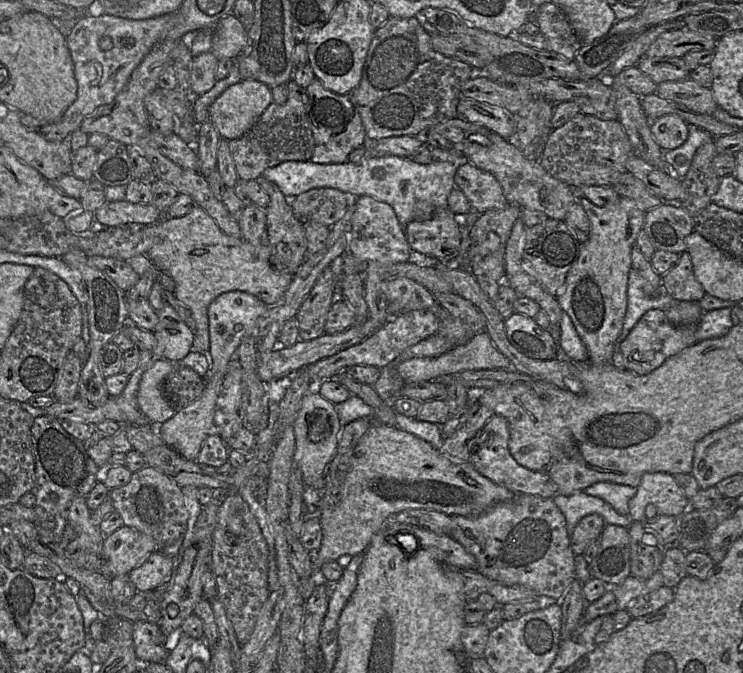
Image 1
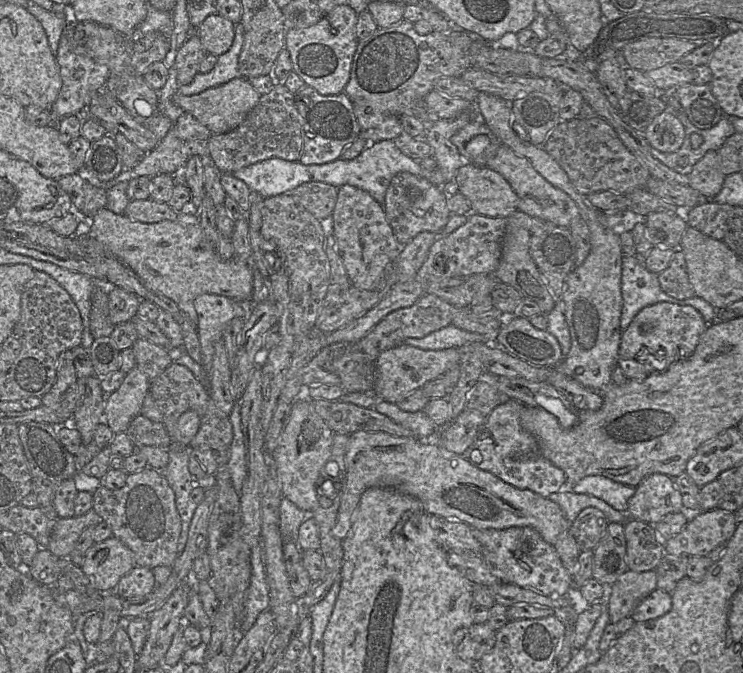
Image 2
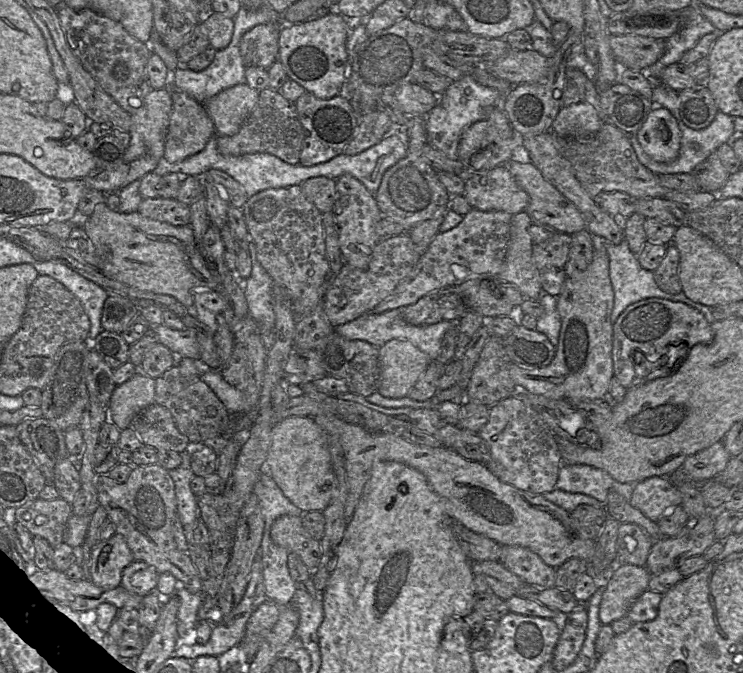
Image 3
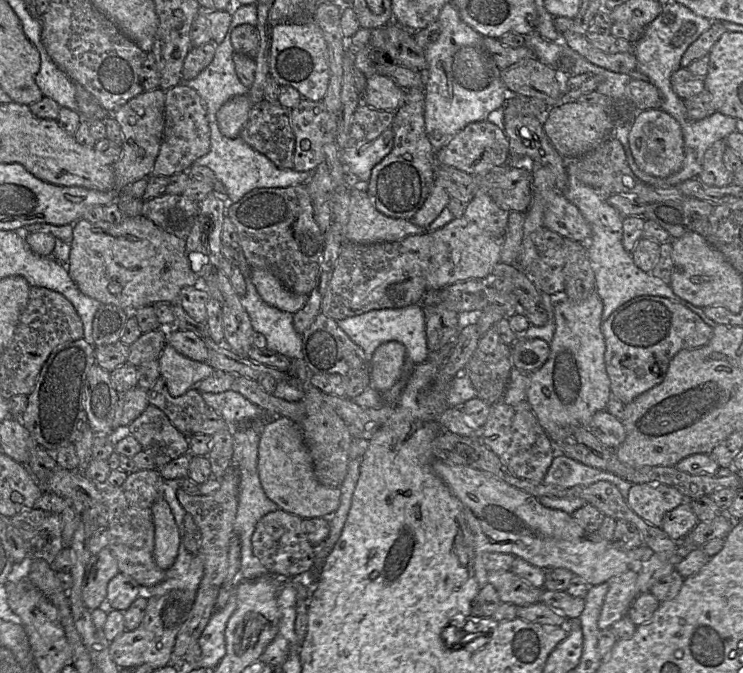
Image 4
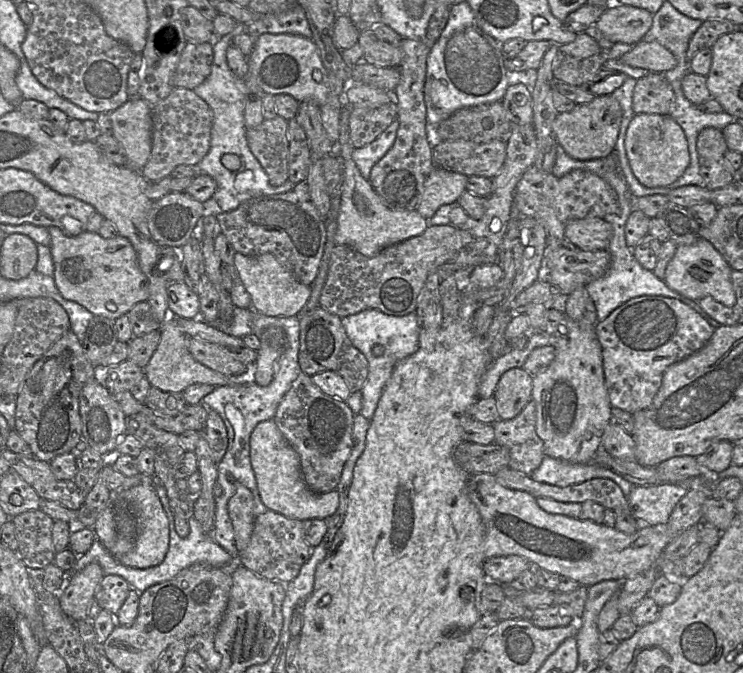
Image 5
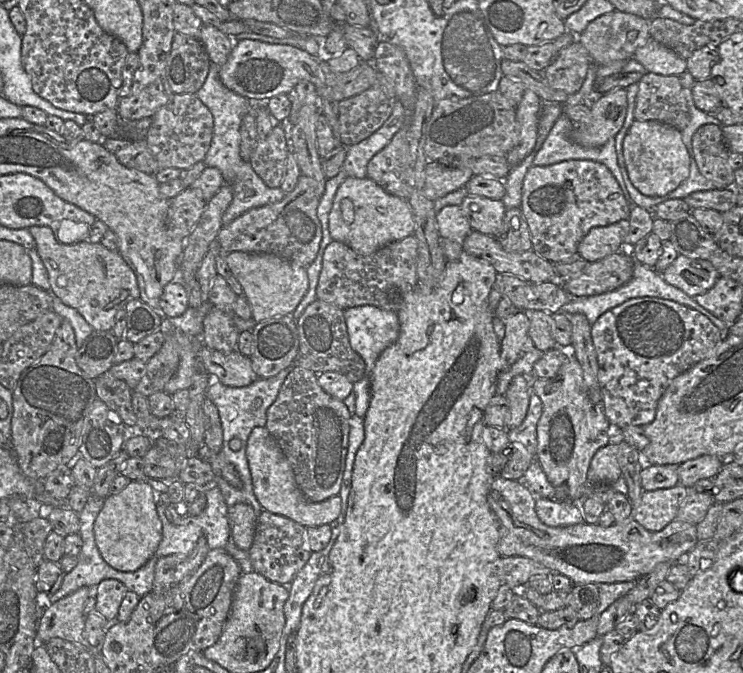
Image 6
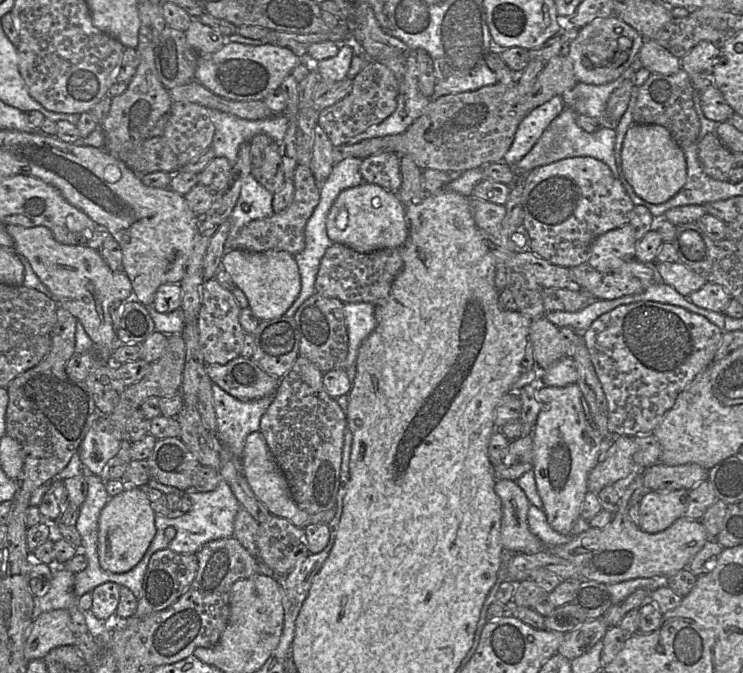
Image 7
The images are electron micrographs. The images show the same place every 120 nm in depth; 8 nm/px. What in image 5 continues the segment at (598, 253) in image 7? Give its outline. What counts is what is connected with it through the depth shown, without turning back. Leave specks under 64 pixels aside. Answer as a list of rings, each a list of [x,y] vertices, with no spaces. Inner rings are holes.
[[[598,217],[573,219],[565,226],[566,239],[585,251],[608,250],[612,235],[612,225]]]

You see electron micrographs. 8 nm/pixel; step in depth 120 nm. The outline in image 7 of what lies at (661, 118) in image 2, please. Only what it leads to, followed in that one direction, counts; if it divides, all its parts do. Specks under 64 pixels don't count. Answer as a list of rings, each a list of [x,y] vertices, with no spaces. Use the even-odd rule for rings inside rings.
[[[633,123],[627,130],[621,149],[624,177],[634,192],[646,202],[661,204],[675,196],[684,186],[687,177],[683,149],[670,132],[658,124]]]

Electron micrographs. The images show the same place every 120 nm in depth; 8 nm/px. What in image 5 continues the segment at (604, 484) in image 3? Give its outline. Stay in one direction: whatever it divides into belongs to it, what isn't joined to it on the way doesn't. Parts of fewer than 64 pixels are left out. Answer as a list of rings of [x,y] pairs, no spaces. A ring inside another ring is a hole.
[[[544,456],[540,466],[529,475],[533,480],[558,487],[580,484],[593,478],[609,478],[628,497],[633,485],[611,469],[594,462],[580,464]]]

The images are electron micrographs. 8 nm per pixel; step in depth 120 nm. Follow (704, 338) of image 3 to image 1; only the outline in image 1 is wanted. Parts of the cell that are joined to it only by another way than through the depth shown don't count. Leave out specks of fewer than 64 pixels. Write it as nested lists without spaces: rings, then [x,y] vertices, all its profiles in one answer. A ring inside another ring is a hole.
[[[666,309],[647,311],[630,330],[625,339],[618,344],[626,369],[636,375],[646,375],[660,367],[666,359],[674,356],[697,342],[697,325],[673,325],[666,316]]]

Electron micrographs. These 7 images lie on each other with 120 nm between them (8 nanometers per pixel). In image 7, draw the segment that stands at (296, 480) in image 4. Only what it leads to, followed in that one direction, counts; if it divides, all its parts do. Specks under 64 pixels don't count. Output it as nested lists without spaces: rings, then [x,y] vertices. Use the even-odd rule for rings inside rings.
[[[260,431],[252,432],[246,438],[242,454],[243,474],[255,494],[264,504],[270,514],[285,518],[295,526],[304,529],[311,524],[328,524],[336,514],[336,508],[331,508],[316,514],[309,514],[301,510],[292,498],[285,475],[274,460],[263,434]]]

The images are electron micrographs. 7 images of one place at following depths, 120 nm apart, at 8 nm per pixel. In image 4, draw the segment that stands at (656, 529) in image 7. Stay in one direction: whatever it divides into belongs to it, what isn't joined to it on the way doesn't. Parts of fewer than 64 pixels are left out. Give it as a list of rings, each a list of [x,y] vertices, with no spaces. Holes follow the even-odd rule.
[[[662,483],[632,484],[626,500],[639,517],[655,527],[661,527],[665,514],[684,501],[679,490]]]

